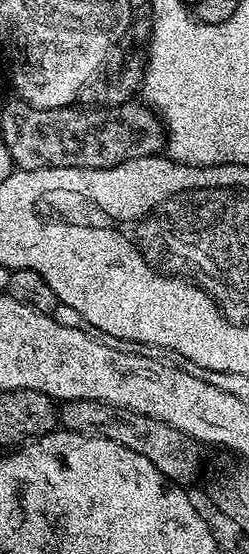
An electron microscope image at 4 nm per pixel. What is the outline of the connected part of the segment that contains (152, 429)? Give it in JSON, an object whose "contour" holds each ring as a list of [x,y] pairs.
{"contour":[[[67,400],[60,408],[60,424],[67,432],[79,432],[85,436],[104,436],[108,440],[114,440],[117,444],[123,444],[129,448],[134,448],[136,454],[144,454],[148,462],[156,466],[166,475],[167,480],[179,485],[190,486],[190,483],[198,476],[198,471],[202,468],[202,452],[199,441],[193,440],[190,436],[184,435],[180,430],[176,430],[170,424],[165,424],[159,420],[153,420],[147,416],[135,415],[133,419],[121,420],[119,413],[111,405],[97,400]]]}

